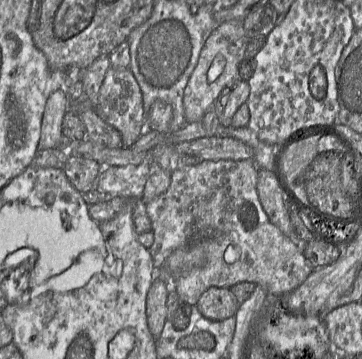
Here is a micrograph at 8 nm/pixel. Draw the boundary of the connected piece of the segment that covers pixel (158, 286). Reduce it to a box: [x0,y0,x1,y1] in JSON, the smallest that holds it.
[146,279,168,340]

